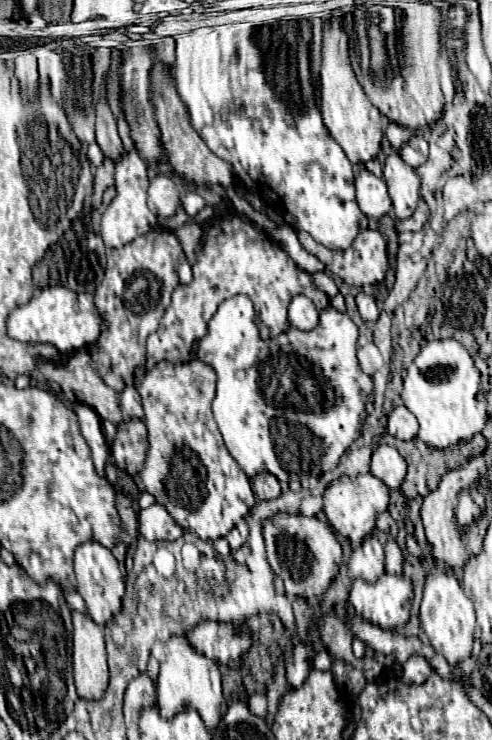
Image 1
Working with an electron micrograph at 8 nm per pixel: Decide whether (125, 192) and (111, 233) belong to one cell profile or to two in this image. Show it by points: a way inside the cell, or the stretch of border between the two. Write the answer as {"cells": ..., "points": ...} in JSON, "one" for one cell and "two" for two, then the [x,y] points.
{"cells":"one","points":[[118,224]]}

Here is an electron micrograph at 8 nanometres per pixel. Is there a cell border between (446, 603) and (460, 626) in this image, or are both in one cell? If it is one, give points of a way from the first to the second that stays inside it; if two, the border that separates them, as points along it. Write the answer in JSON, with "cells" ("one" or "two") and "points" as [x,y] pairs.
{"cells":"one","points":[[459,626]]}

